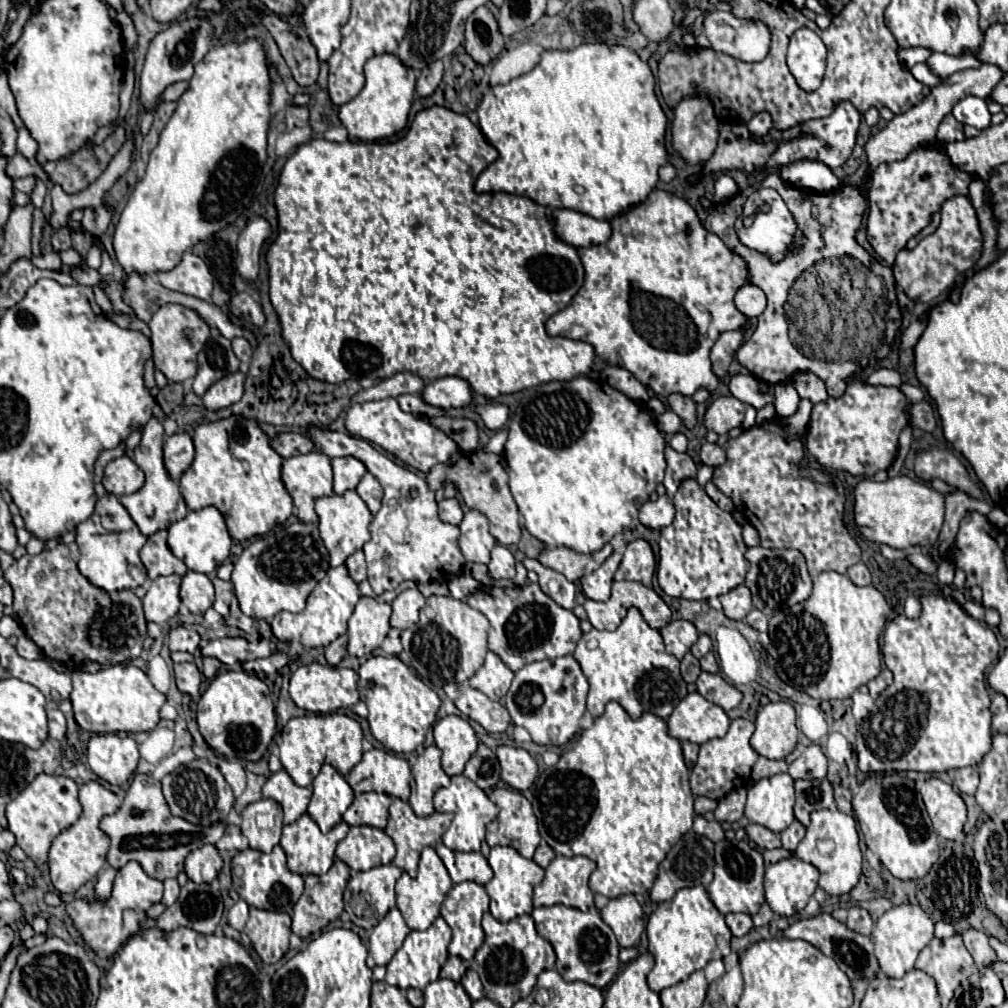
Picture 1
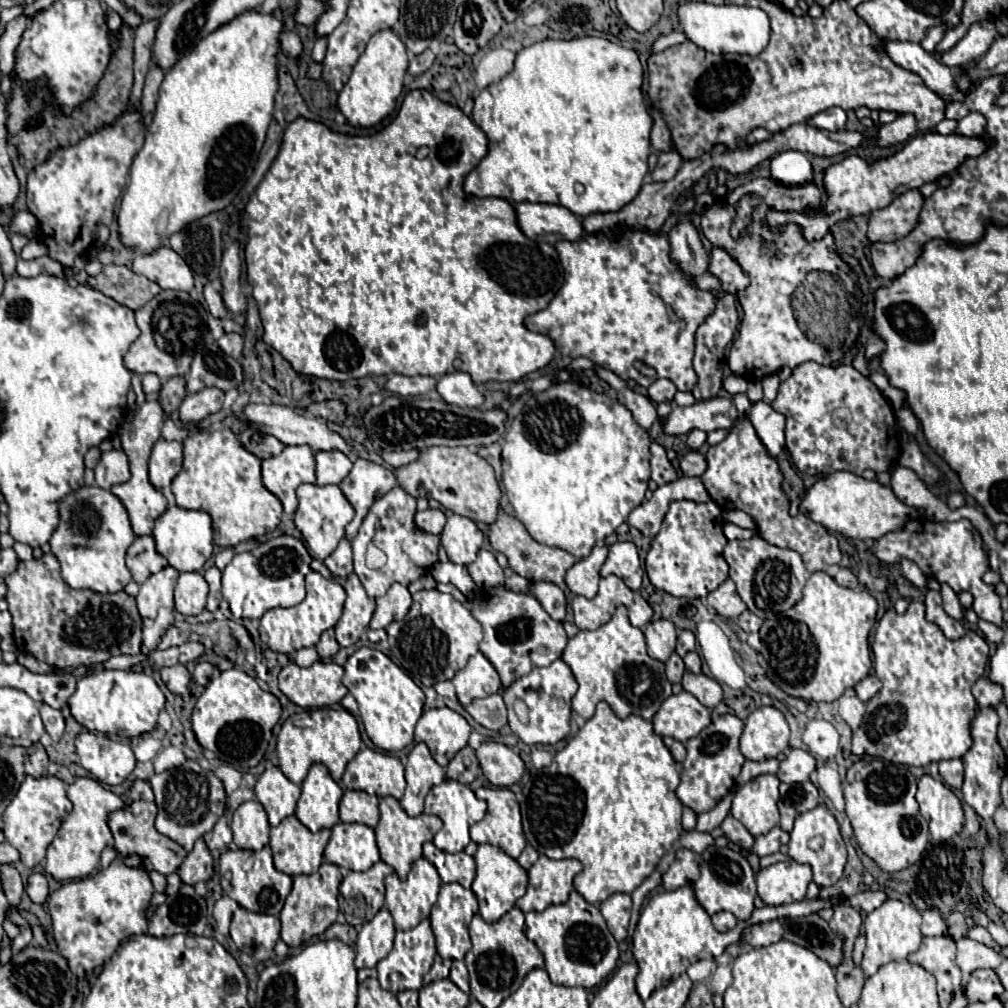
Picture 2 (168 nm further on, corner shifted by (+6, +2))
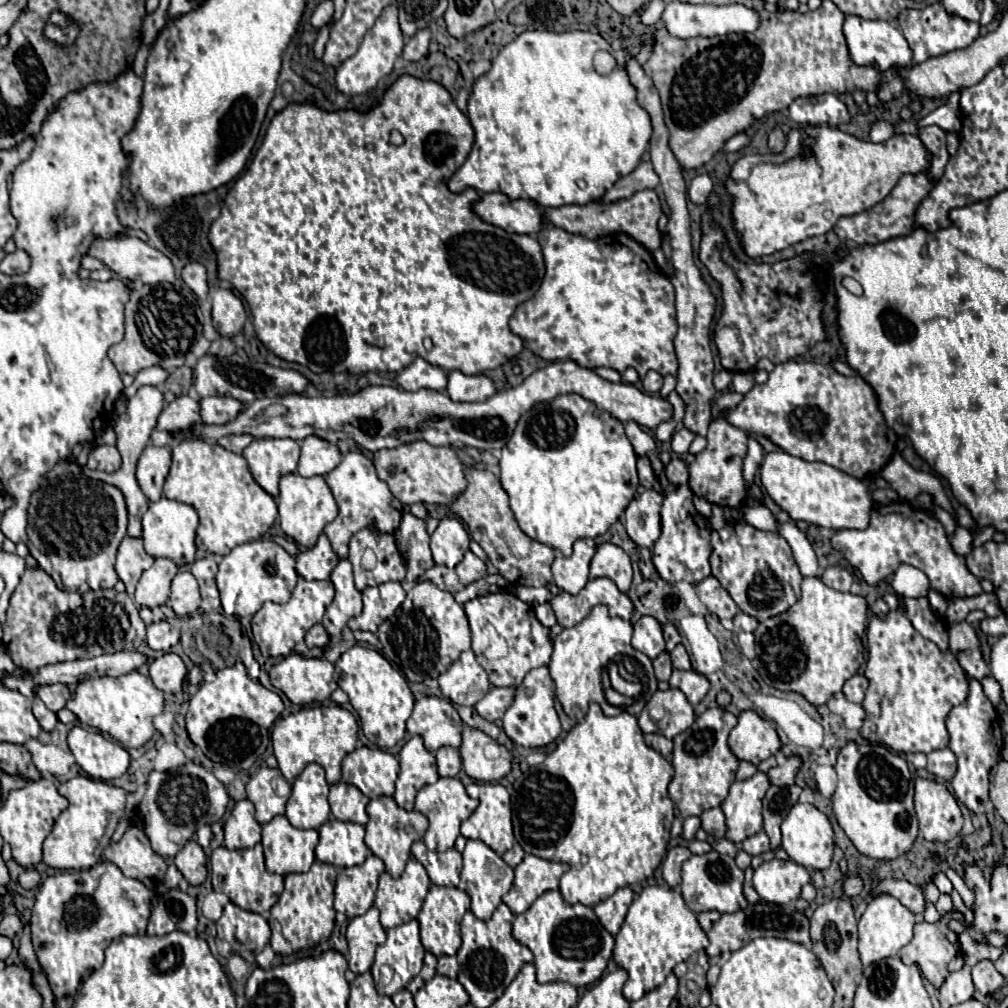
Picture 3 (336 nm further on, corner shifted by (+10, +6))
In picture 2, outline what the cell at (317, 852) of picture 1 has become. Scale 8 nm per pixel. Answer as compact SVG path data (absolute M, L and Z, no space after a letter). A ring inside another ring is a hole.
M294 815L286 817L270 831L274 867L292 877L300 873L316 873L322 863L322 853L328 839L330 829L312 833Z

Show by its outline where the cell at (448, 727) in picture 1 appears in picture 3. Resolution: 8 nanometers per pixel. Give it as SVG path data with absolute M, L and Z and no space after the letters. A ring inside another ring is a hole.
M424 697L416 701L406 729L410 735L420 735L430 751L444 745L460 747L462 743L462 721L454 705L446 699Z

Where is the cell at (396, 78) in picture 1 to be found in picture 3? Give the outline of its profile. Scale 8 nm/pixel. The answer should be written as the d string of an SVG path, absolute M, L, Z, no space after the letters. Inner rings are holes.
M388 5L382 15L376 19L374 27L364 35L358 53L352 55L350 59L346 59L338 71L336 71L336 87L340 93L348 93L348 95L356 95L356 93L368 93L372 91L380 79L384 79L390 71L394 61L400 57L404 47L404 37L402 31L398 27L398 7L396 5Z

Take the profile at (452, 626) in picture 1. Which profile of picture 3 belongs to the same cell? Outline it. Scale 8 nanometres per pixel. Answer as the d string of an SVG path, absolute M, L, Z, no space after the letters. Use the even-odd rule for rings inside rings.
M418 581L408 589L404 603L396 609L394 617L380 625L378 639L382 643L384 659L394 663L408 681L422 683L424 677L440 675L440 671L448 669L462 651L470 649L470 627L464 607L458 605L448 591L438 589L432 581Z

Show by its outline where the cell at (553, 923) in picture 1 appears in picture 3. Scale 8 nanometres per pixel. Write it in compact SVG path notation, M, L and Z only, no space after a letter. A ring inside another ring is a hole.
M546 891L528 911L516 915L512 935L534 953L538 983L566 981L574 987L590 985L600 979L614 949L614 937L600 925L592 907L580 903L568 905L558 891Z

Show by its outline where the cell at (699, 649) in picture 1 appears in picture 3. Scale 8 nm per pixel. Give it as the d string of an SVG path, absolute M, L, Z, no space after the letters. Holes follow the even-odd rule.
M666 623L662 631L664 631L664 641L666 641L666 651L672 651L680 643L680 633L672 623Z

